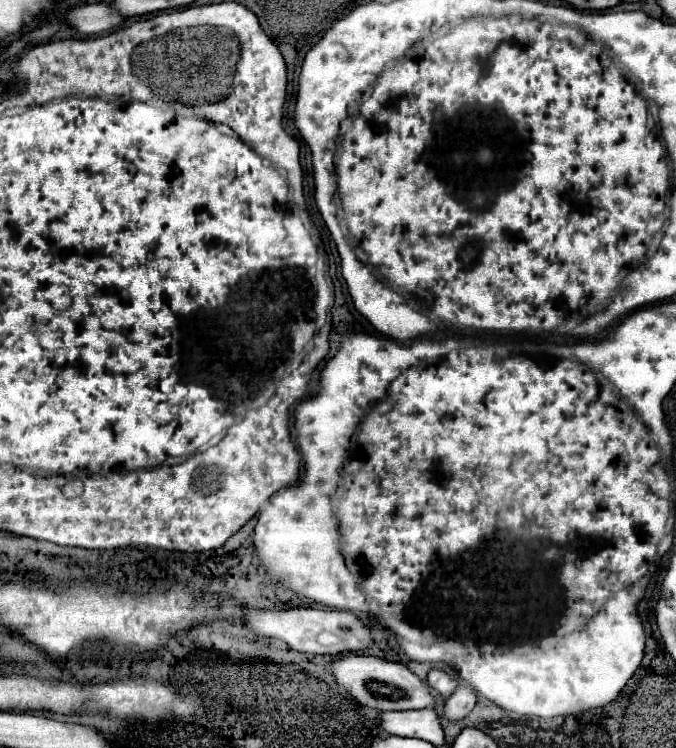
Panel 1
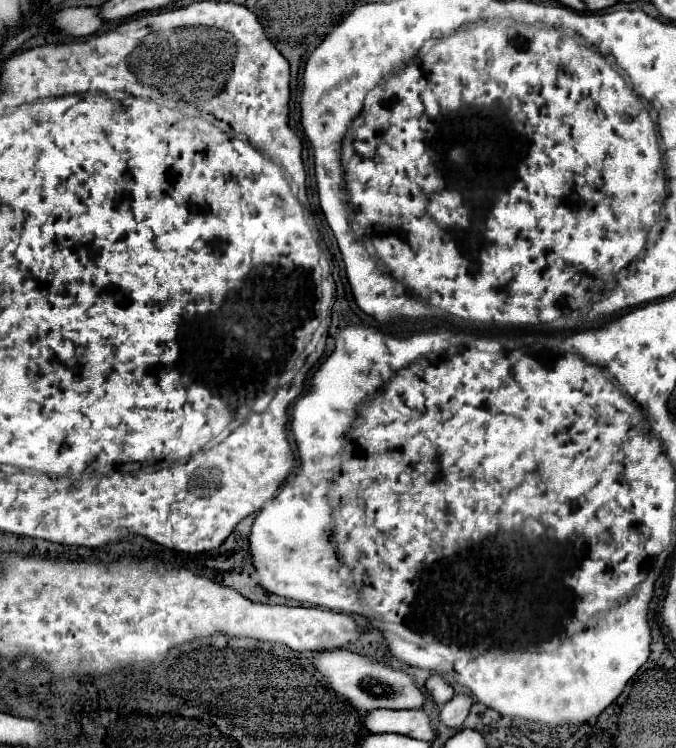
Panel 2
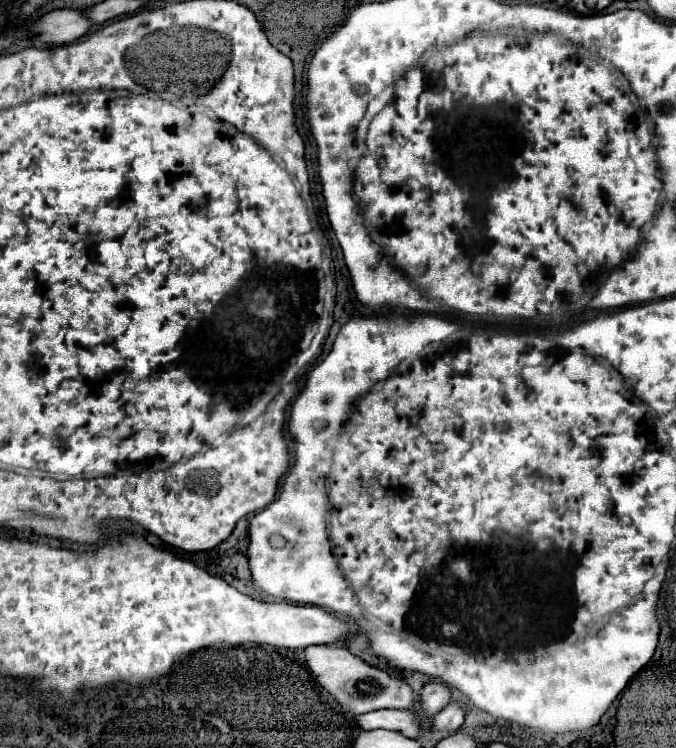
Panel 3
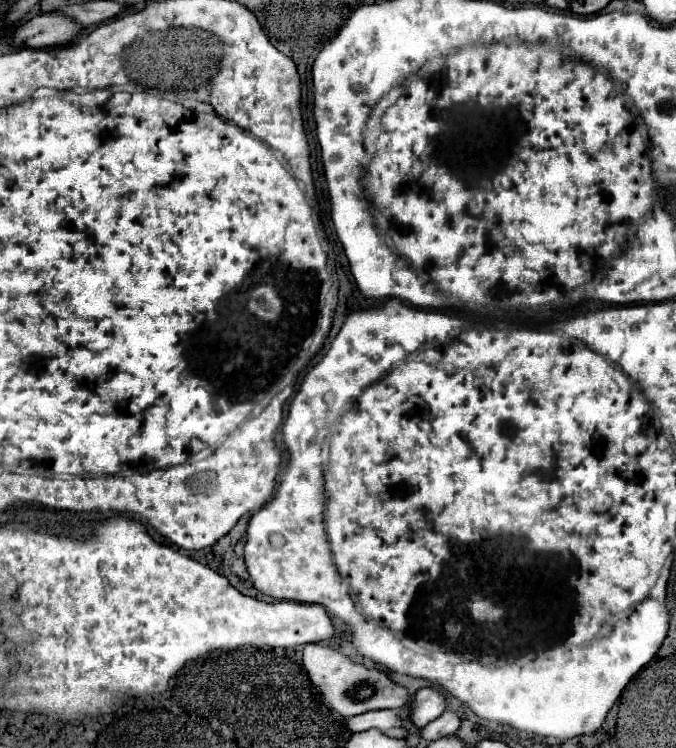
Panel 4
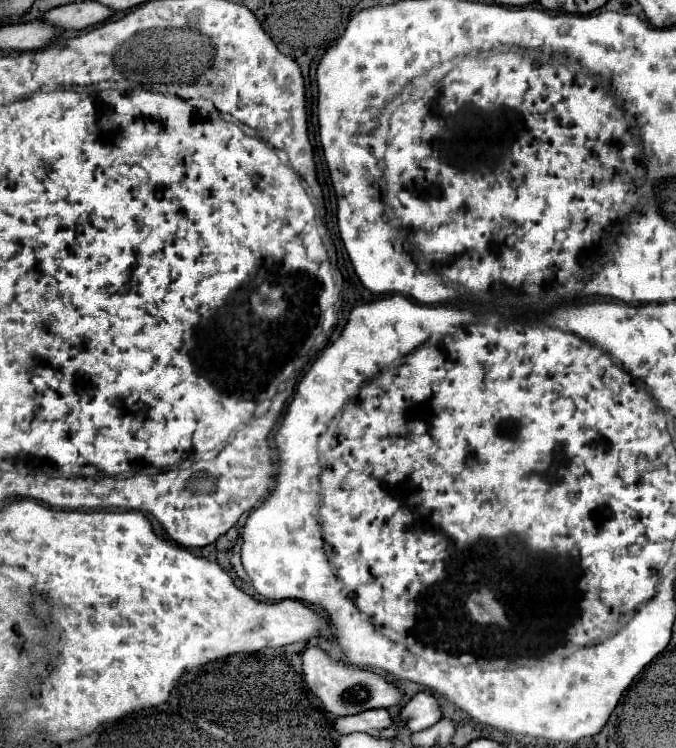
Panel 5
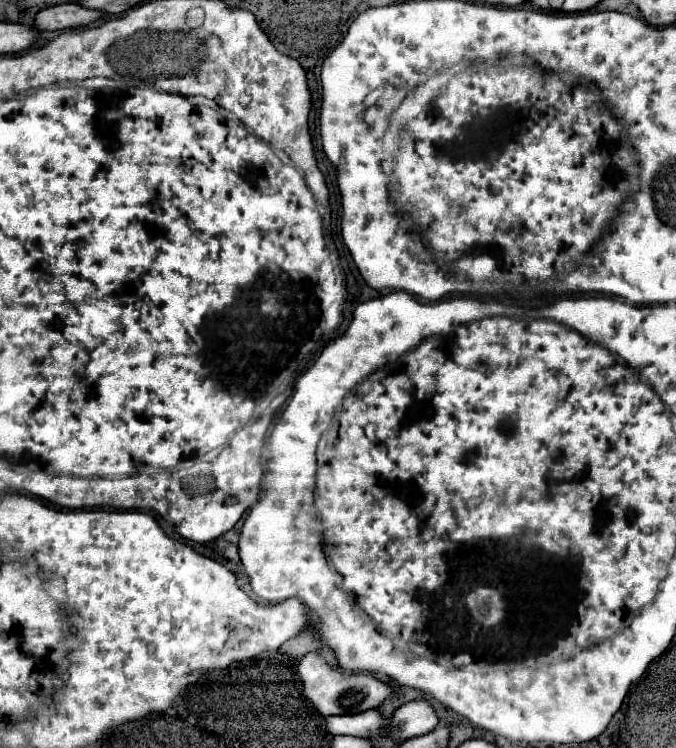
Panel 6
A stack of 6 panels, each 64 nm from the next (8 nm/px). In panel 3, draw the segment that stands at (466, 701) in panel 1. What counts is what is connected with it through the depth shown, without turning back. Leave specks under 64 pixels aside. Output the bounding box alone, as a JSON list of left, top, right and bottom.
[432,702,464,732]

